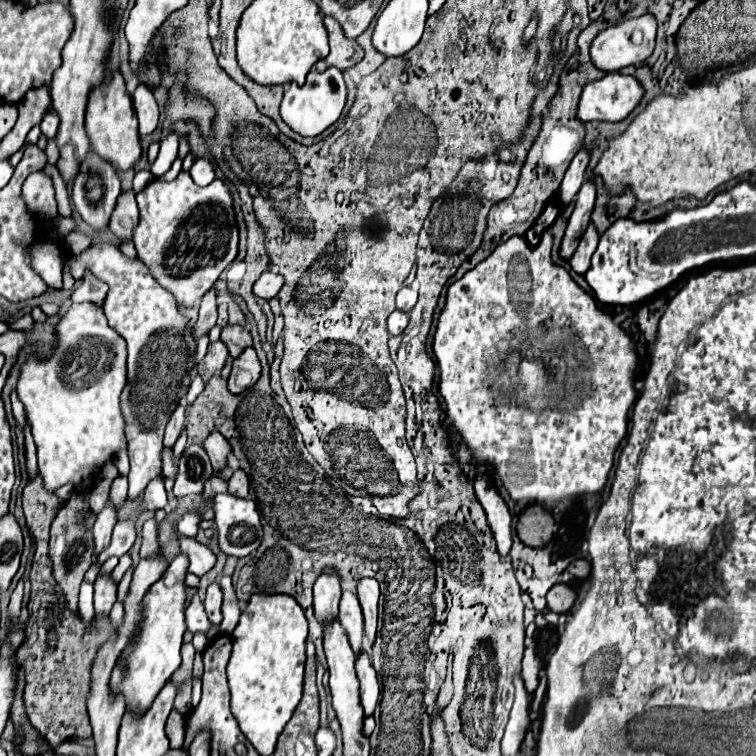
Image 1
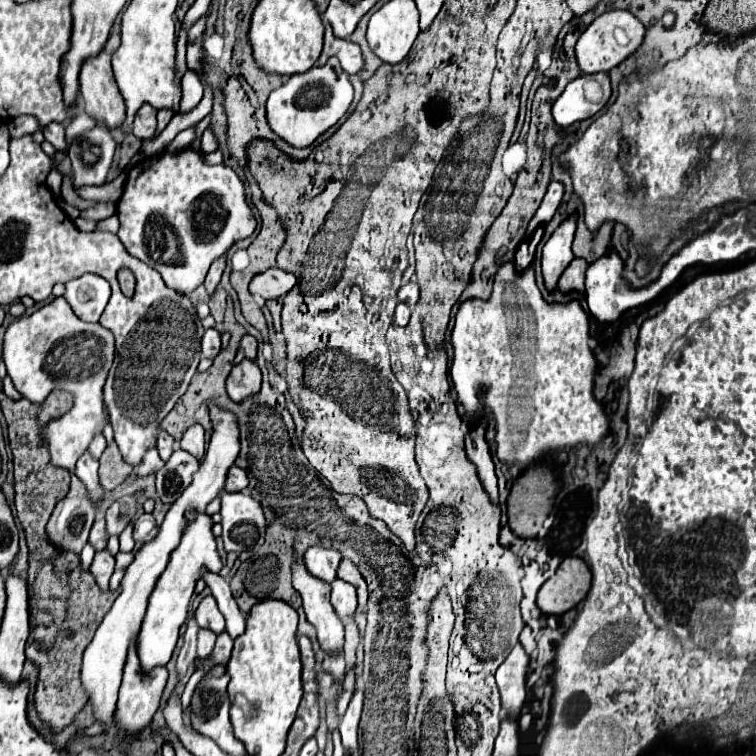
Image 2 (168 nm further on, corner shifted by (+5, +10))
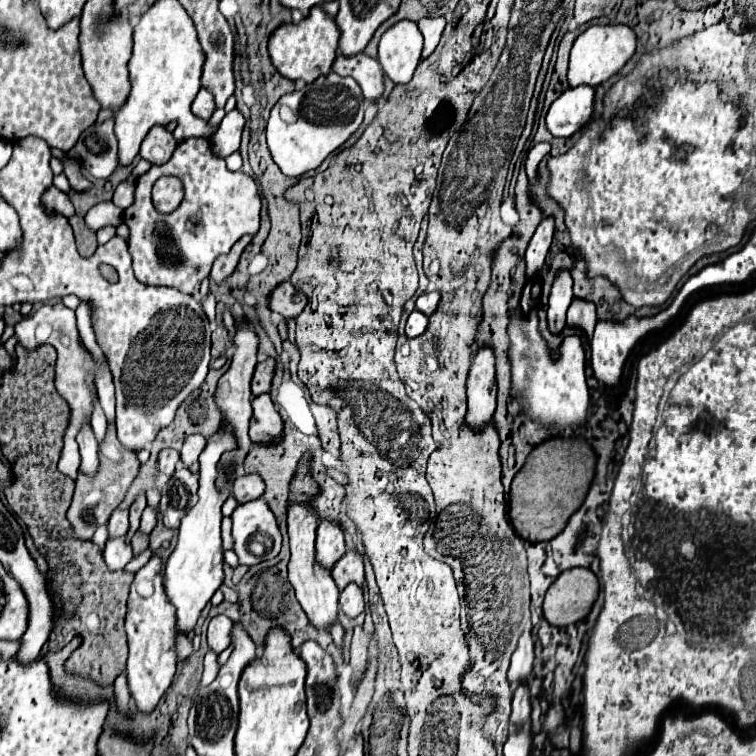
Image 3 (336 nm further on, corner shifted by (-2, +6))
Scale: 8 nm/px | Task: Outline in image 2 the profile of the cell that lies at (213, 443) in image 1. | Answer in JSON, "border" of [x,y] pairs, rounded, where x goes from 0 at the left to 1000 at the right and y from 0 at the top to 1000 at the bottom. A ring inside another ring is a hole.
{"border":[[[254,562],[254,565],[243,573],[238,589],[241,589],[241,594],[246,594],[249,599],[254,599],[257,604],[267,607],[270,599],[272,599],[272,570],[270,570],[270,565],[267,565],[267,562]]]}

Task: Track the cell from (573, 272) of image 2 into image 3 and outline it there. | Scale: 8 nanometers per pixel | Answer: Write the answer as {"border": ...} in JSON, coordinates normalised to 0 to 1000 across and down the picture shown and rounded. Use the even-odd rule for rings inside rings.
{"border":[[[758,396],[753,411],[750,411],[750,433],[766,435],[771,440],[771,446],[776,446],[776,451],[782,451],[784,446],[784,435],[787,435],[787,403],[771,396]]]}

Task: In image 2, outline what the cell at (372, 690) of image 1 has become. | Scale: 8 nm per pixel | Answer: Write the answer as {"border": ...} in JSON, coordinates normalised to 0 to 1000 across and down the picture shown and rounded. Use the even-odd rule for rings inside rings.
{"border":[[[471,911],[466,919],[466,927],[460,933],[460,940],[450,954],[452,985],[463,999],[471,991],[471,972],[474,972],[474,956],[476,956],[476,946],[479,946],[479,930],[481,930],[481,917],[476,911]]]}

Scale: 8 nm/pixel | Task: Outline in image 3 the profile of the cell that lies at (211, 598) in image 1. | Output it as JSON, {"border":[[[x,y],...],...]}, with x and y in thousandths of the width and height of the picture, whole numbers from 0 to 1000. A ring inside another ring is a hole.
{"border":[[[287,813],[279,819],[276,832],[274,832],[274,851],[276,858],[284,864],[298,861],[306,853],[306,832],[308,832],[308,821],[298,813]]]}

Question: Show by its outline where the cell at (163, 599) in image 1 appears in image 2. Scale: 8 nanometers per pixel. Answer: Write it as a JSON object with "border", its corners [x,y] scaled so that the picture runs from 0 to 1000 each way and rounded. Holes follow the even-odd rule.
{"border":[[[249,679],[249,687],[251,687],[251,692],[249,692],[249,697],[238,713],[238,721],[228,729],[222,750],[212,761],[212,766],[204,776],[204,784],[198,787],[190,827],[188,827],[188,835],[183,840],[183,848],[180,848],[183,866],[185,866],[185,882],[190,890],[204,885],[206,880],[220,880],[225,874],[228,861],[230,861],[233,848],[235,848],[235,835],[249,816],[249,798],[251,798],[251,790],[257,784],[257,774],[265,763],[265,753],[272,750],[275,755],[283,755],[283,758],[288,758],[294,753],[294,745],[291,745],[291,737],[286,729],[286,716],[280,708],[278,681]]]}

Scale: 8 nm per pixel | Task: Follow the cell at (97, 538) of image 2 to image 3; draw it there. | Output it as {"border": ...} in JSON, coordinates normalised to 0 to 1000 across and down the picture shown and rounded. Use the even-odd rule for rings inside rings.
{"border":[[[155,673],[155,676],[147,681],[142,697],[144,697],[144,710],[152,710],[152,708],[155,708],[155,710],[163,710],[163,708],[171,702],[171,679]]]}

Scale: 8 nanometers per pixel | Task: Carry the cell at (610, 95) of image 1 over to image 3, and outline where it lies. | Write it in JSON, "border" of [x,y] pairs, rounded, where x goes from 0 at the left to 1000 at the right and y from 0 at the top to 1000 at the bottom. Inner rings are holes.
{"border":[[[776,112],[763,118],[750,118],[742,128],[737,128],[721,155],[721,165],[731,181],[755,181],[766,173],[784,149],[787,120]]]}

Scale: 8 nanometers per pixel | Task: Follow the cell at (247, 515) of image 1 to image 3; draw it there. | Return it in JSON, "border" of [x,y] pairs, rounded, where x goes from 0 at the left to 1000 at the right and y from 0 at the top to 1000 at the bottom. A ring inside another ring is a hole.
{"border":[[[351,660],[321,665],[308,679],[311,731],[319,747],[340,747],[372,729],[372,702]]]}

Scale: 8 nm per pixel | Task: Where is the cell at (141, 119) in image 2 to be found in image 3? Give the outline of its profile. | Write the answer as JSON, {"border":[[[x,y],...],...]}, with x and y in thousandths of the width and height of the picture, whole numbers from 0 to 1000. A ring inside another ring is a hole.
{"border":[[[205,165],[200,171],[200,176],[192,181],[184,205],[187,205],[187,210],[197,213],[200,218],[216,218],[226,210],[231,194],[234,194],[231,181],[218,168]]]}

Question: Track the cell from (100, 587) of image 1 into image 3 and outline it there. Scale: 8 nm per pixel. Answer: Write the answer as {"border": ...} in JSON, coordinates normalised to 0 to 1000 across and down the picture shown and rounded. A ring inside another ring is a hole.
{"border":[[[144,710],[142,721],[136,726],[136,734],[139,734],[139,745],[147,755],[163,753],[176,739],[173,721],[168,718],[165,710]]]}

